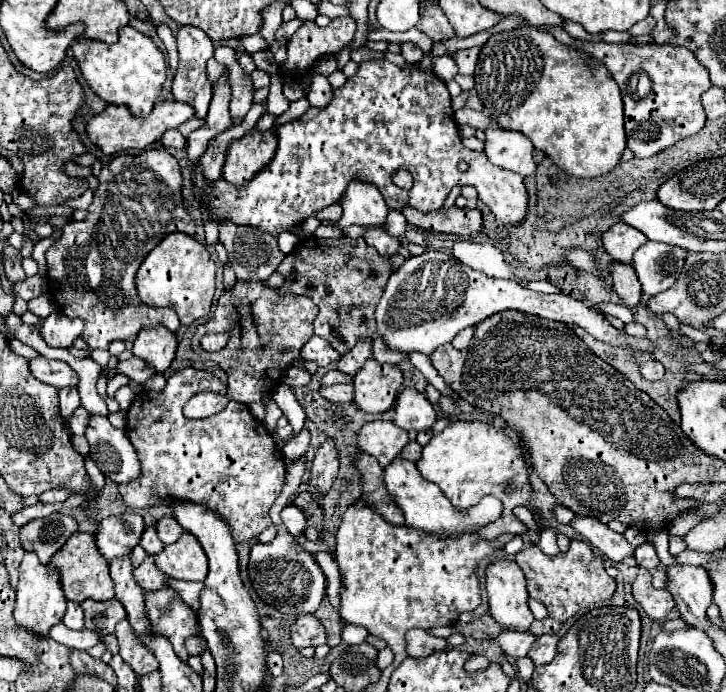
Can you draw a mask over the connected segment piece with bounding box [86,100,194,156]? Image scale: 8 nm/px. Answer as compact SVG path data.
M166 100L166 102L158 102L158 106L154 106L154 110L144 116L144 118L136 118L126 106L106 106L106 110L98 116L94 116L88 126L86 132L90 136L90 140L108 156L116 154L116 152L124 152L124 150L142 150L150 144L154 144L156 140L162 138L162 134L170 128L178 128L180 124L184 124L186 120L190 120L194 116L194 108L186 102L178 102L178 100Z

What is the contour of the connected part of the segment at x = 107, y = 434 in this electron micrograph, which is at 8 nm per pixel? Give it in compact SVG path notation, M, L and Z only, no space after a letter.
M92 416L86 438L90 442L90 458L104 476L116 484L126 484L138 478L140 462L126 430L114 428L104 416Z

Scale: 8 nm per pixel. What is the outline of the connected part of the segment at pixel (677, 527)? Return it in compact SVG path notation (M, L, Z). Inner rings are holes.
M686 510L684 514L680 514L680 516L676 516L674 520L672 520L672 528L668 530L668 534L670 536L678 536L678 538L682 538L692 526L696 526L700 520L698 520L698 516L696 516L696 510Z

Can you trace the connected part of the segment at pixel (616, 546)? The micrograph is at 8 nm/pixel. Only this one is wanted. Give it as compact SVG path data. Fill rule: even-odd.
M578 516L570 524L594 550L598 550L602 556L610 558L612 562L622 562L630 556L634 556L634 546L622 536L612 532L606 524L598 522L596 518Z

